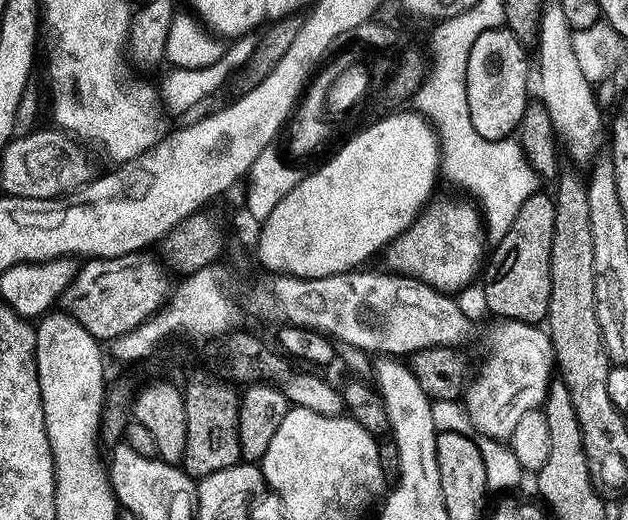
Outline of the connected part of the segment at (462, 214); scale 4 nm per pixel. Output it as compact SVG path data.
M437 203L426 206L411 227L383 249L384 267L390 273L410 276L435 289L453 294L456 288L471 283L476 272L478 275L482 271L487 256L487 233L483 217L472 203Z

